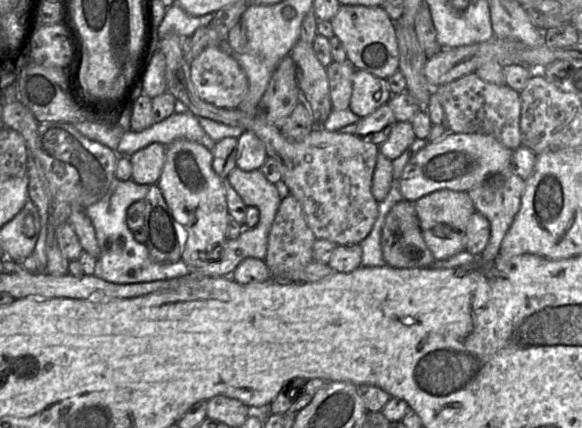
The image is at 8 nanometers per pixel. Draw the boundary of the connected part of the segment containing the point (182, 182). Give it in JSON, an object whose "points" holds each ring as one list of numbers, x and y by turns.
{"points":[[178,139,166,147,166,158,156,185,181,225,182,261,190,268,204,266,221,258,227,241,228,209,222,178,212,167,212,154,205,146]]}

